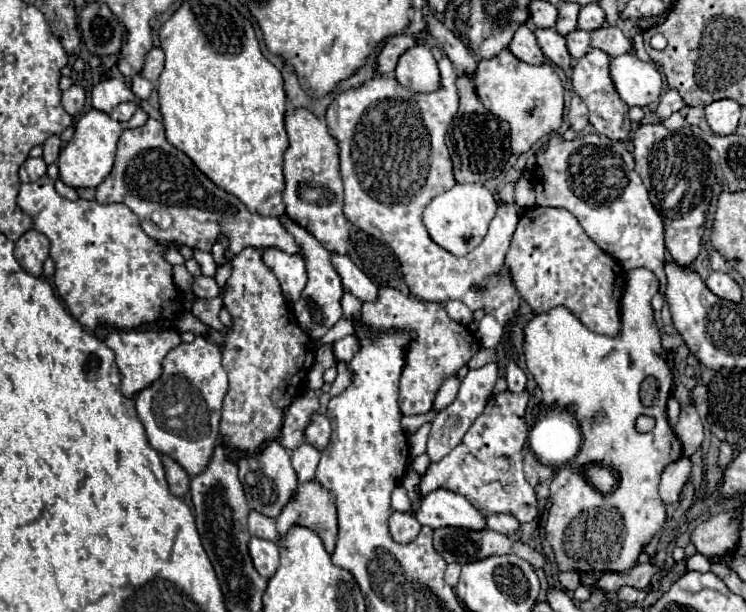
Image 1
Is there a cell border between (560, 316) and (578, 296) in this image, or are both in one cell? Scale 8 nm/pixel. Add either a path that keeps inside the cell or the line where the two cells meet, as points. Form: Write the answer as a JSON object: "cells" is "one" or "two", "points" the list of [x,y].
{"cells":"two","points":[[535,314],[548,313],[554,307],[564,306],[590,331],[600,335],[607,335],[608,337],[616,337],[617,335]]}

